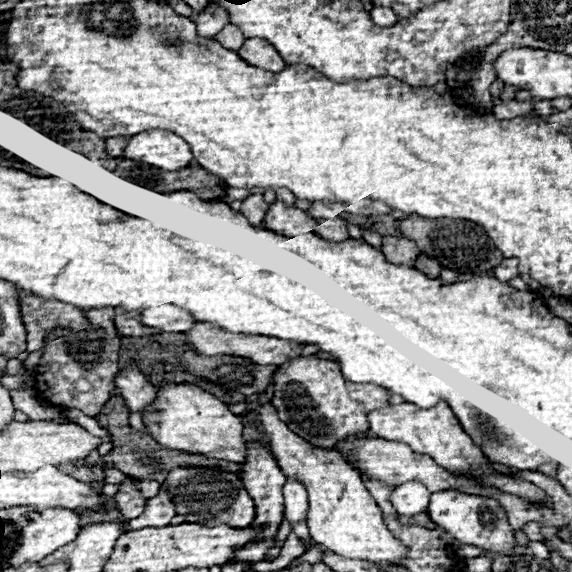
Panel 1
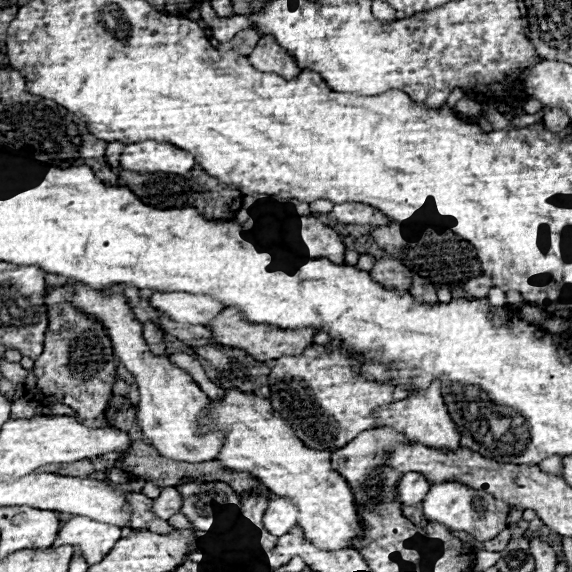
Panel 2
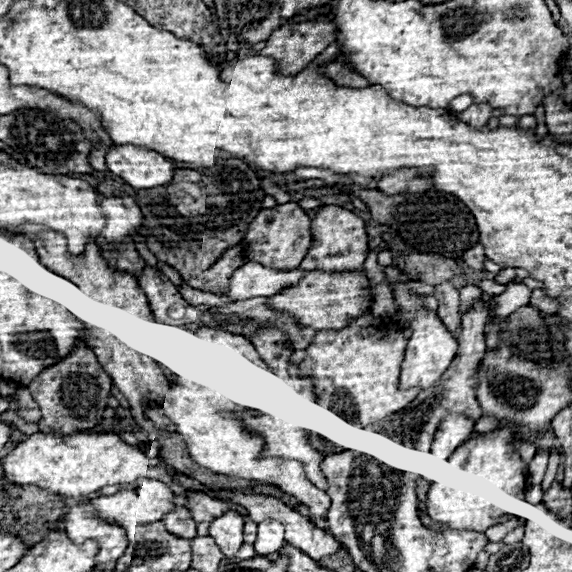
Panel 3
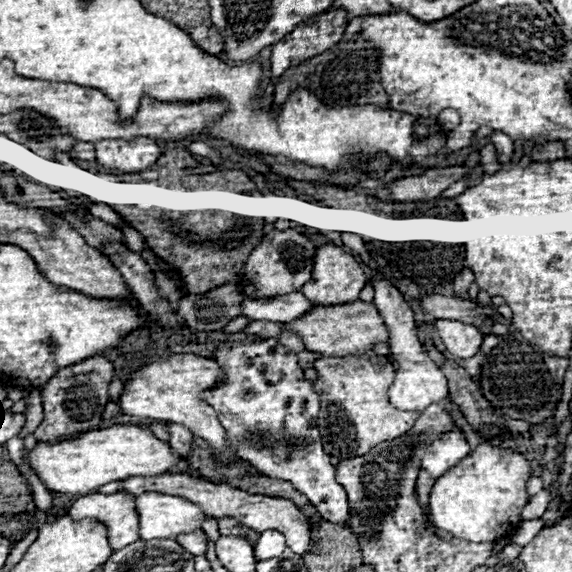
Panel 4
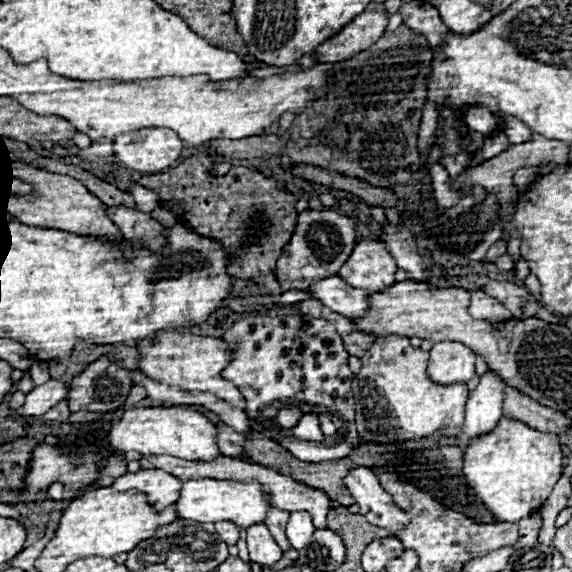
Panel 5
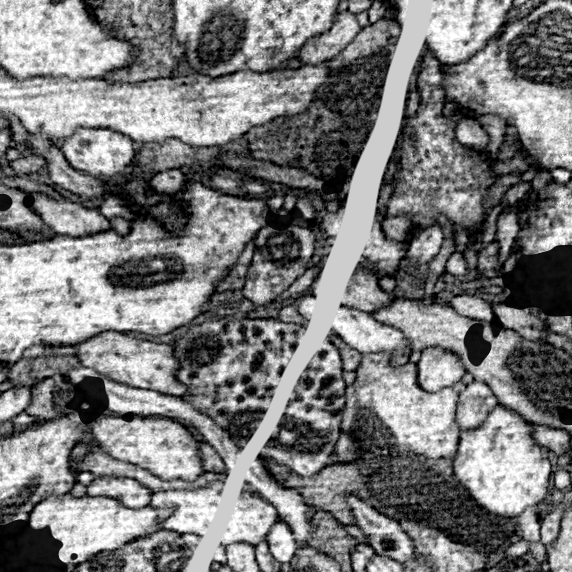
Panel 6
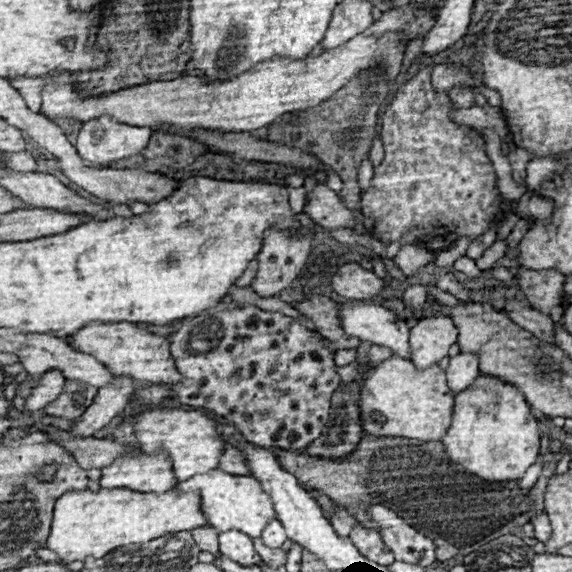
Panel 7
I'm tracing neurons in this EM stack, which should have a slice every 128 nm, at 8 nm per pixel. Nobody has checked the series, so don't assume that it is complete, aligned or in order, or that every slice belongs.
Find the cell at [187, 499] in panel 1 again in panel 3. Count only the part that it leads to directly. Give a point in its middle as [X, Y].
[227, 529]

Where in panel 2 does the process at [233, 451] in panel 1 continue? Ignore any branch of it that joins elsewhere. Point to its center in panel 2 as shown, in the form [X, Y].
[170, 408]

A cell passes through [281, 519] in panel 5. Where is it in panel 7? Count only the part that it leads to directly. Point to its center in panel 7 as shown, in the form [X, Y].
[275, 558]

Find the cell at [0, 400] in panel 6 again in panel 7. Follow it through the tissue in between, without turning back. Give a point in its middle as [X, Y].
[51, 384]

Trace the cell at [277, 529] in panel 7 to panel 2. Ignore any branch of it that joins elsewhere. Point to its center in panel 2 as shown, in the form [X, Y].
[281, 518]

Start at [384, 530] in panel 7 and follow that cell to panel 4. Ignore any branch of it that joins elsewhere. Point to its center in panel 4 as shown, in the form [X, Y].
[269, 410]

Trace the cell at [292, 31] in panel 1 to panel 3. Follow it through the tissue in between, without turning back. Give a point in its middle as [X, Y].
[497, 41]

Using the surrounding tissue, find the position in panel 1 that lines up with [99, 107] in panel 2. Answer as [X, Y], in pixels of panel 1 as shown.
[95, 99]

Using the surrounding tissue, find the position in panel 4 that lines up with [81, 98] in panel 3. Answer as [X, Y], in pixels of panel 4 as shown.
[81, 85]

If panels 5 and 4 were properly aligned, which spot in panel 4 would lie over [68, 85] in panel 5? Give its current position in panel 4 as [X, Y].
[39, 87]

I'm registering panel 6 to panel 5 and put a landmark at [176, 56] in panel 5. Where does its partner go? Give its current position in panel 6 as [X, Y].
[120, 58]

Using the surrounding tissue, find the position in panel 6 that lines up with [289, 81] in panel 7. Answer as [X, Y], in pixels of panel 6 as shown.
[281, 90]

